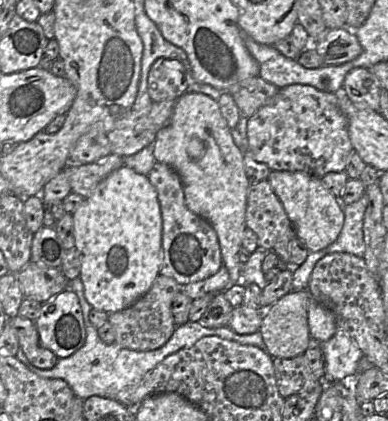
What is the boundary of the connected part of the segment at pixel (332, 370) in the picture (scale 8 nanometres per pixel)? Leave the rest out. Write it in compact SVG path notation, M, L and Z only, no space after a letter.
M337 328L335 334L329 340L318 344L323 352L325 361L324 383L355 378L358 363L364 355L345 330Z

